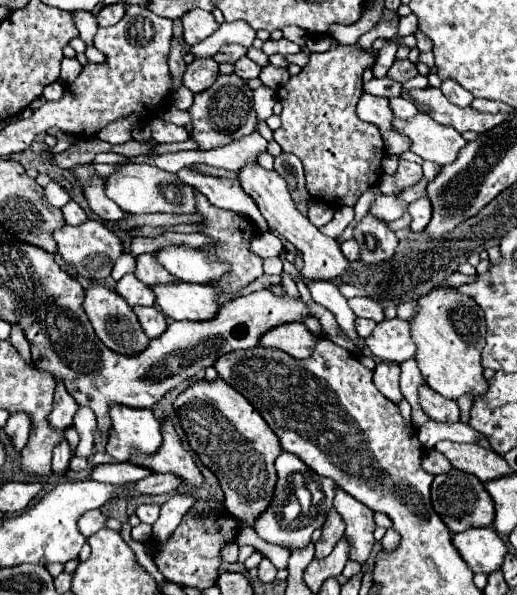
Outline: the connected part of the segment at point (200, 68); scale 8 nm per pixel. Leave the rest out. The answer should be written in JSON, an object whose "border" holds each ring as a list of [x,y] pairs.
{"border":[[[194,58],[184,74],[182,82],[186,88],[190,88],[194,94],[210,88],[218,76],[218,62],[214,58]]]}

